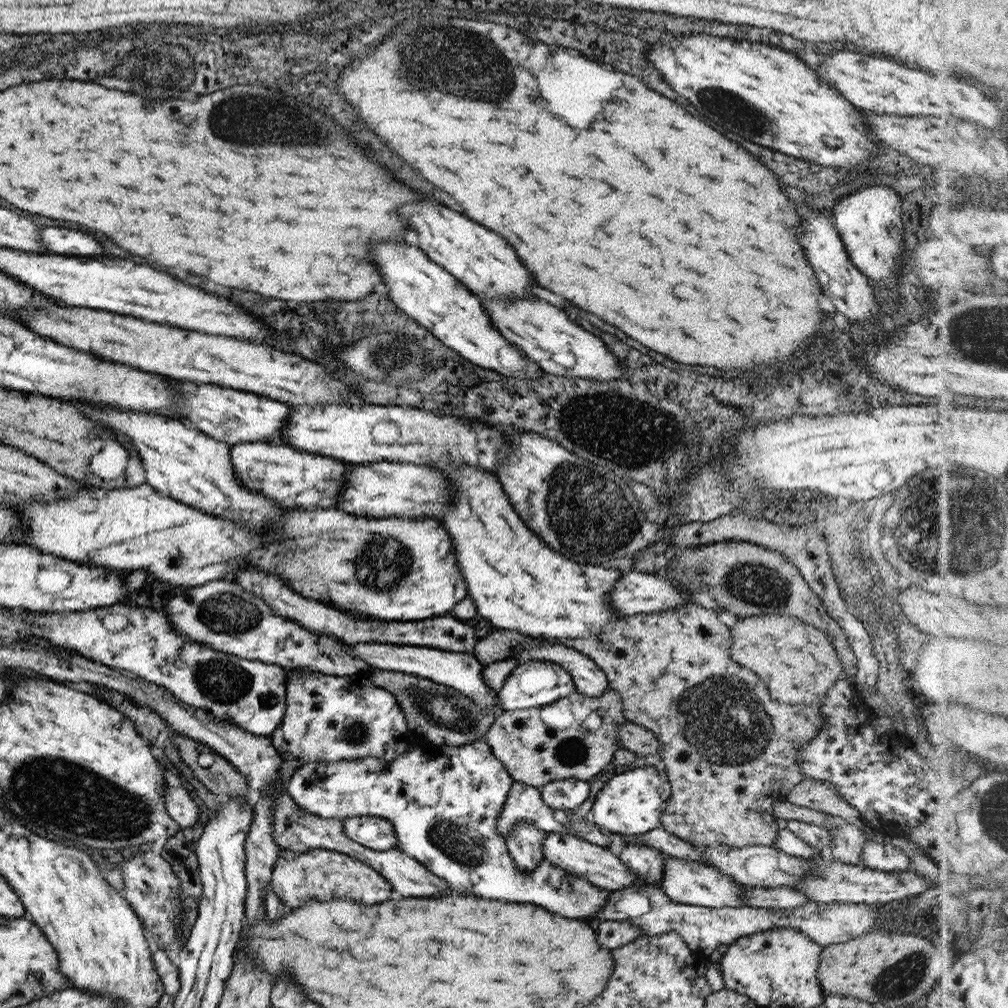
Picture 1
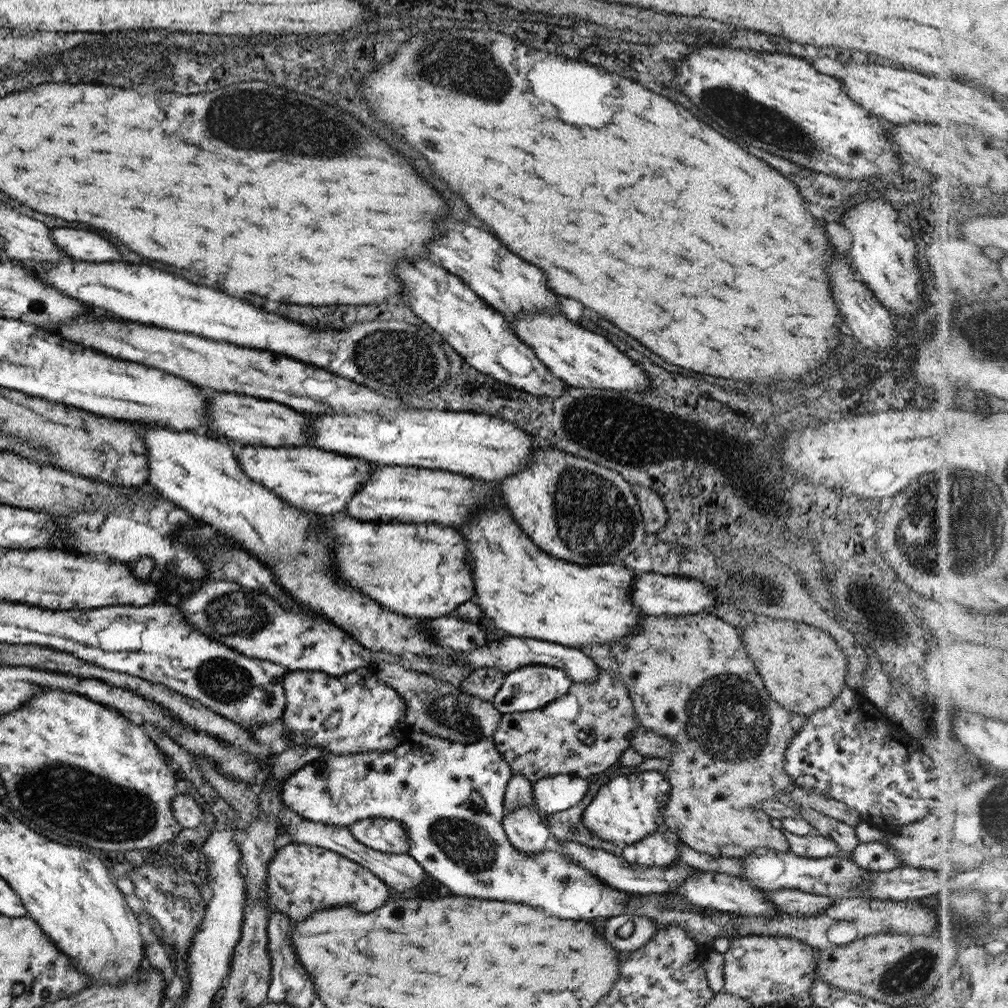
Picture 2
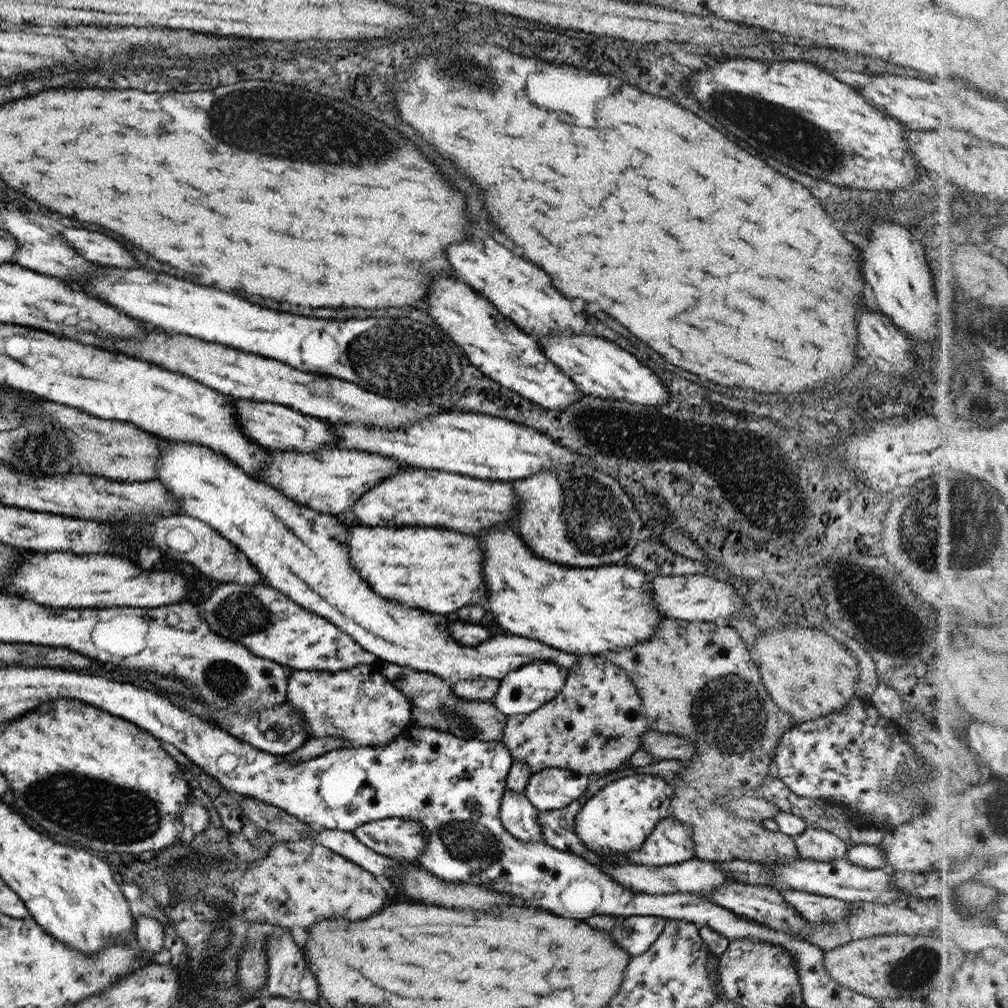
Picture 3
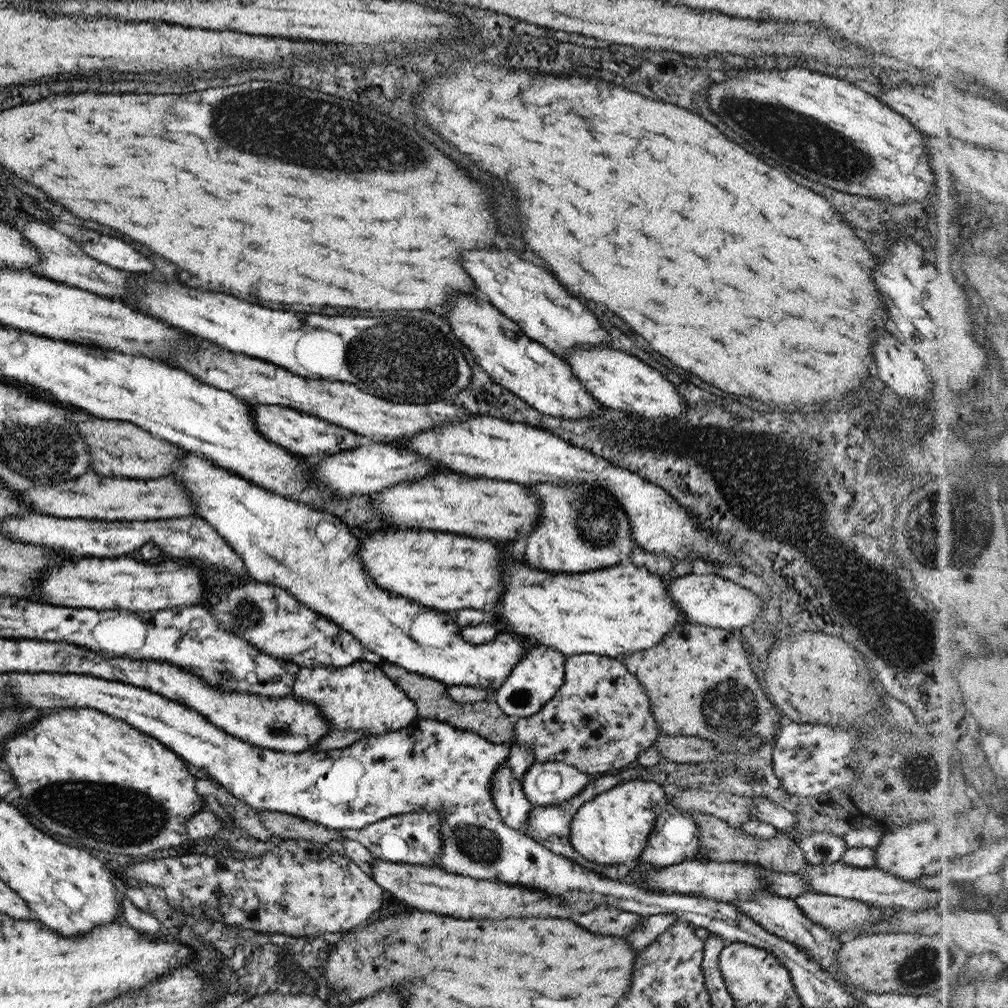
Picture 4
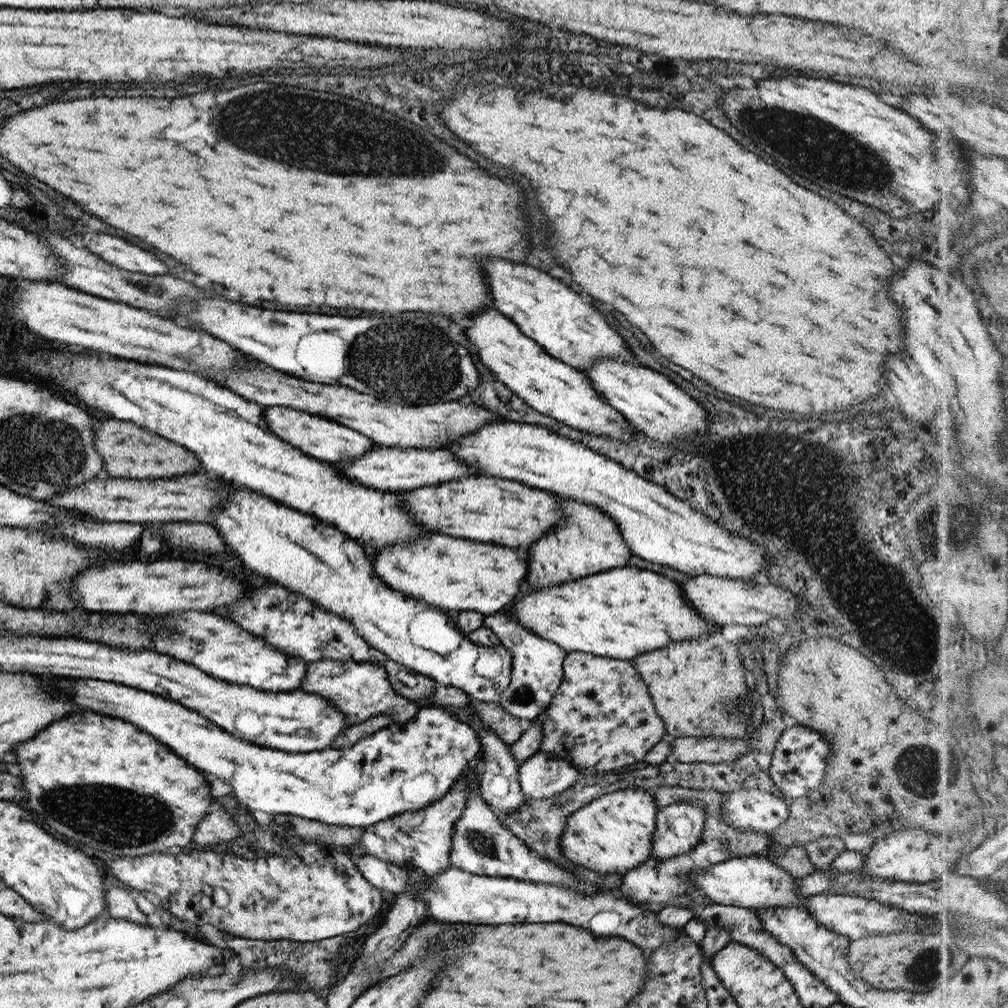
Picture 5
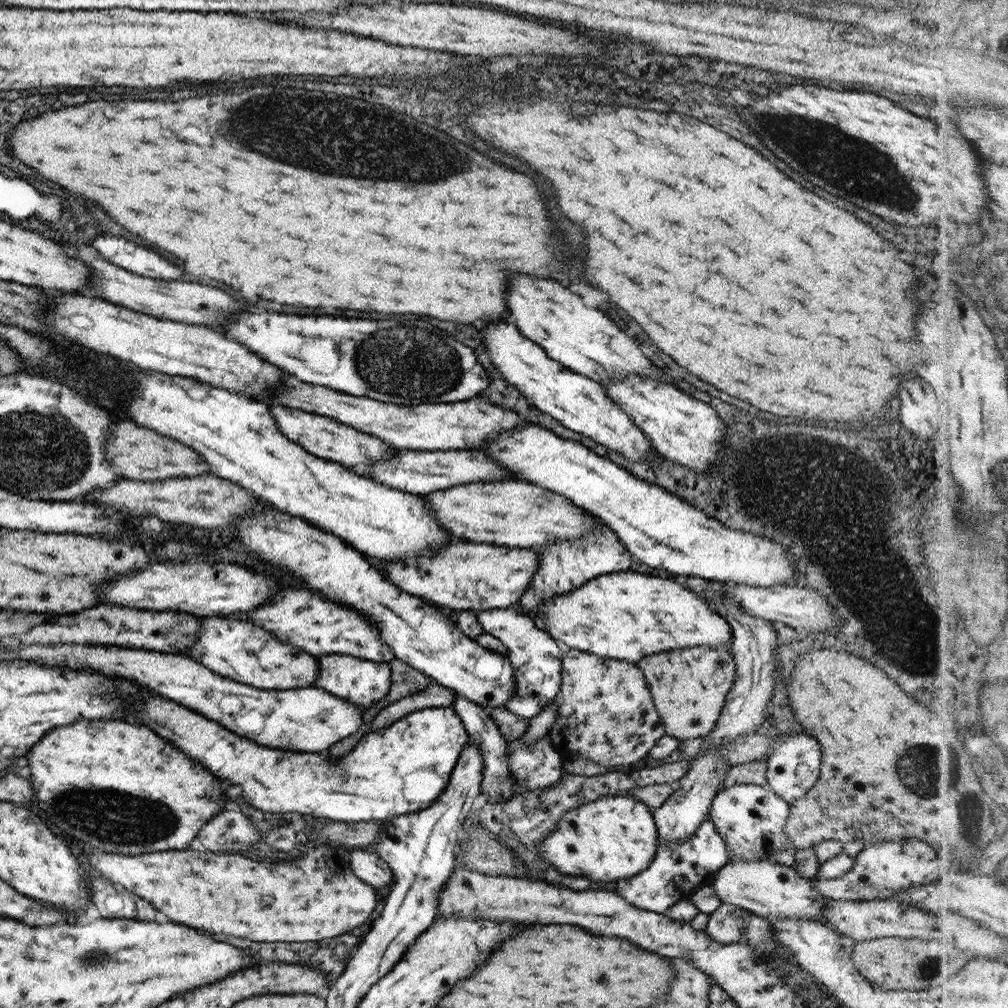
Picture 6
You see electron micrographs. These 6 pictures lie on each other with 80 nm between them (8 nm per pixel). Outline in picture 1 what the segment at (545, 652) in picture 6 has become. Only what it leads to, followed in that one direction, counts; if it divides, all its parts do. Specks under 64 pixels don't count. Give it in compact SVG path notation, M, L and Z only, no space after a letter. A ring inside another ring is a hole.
M529 660L519 663L503 681L502 688L496 692L498 708L503 711L530 709L551 704L566 697L574 688L569 673L555 663L543 663L541 660Z

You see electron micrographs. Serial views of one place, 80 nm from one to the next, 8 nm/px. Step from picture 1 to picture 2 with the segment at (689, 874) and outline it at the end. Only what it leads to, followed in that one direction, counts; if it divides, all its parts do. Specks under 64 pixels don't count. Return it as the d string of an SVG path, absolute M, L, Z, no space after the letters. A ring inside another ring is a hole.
M692 867L690 876L688 876L682 884L676 886L671 893L683 897L687 902L690 902L696 907L713 907L720 912L732 912L739 916L764 916L764 918L776 918L778 913L783 913L779 912L778 908L766 897L763 889L753 886L749 880L721 874L720 872L713 872L711 870L698 870Z

